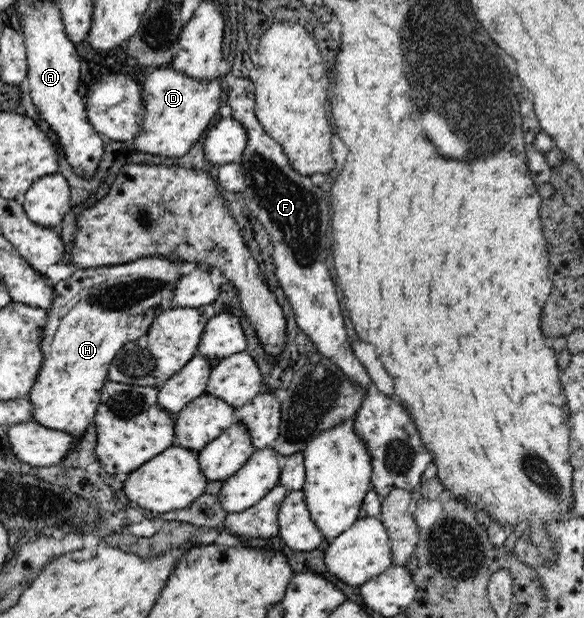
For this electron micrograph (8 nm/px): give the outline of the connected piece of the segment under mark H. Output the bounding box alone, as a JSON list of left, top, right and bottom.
[29,255,183,437]

